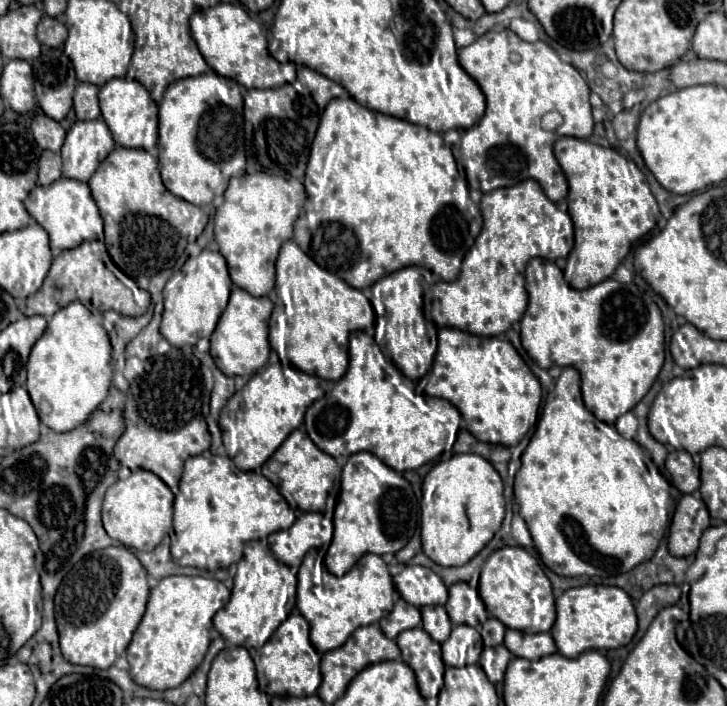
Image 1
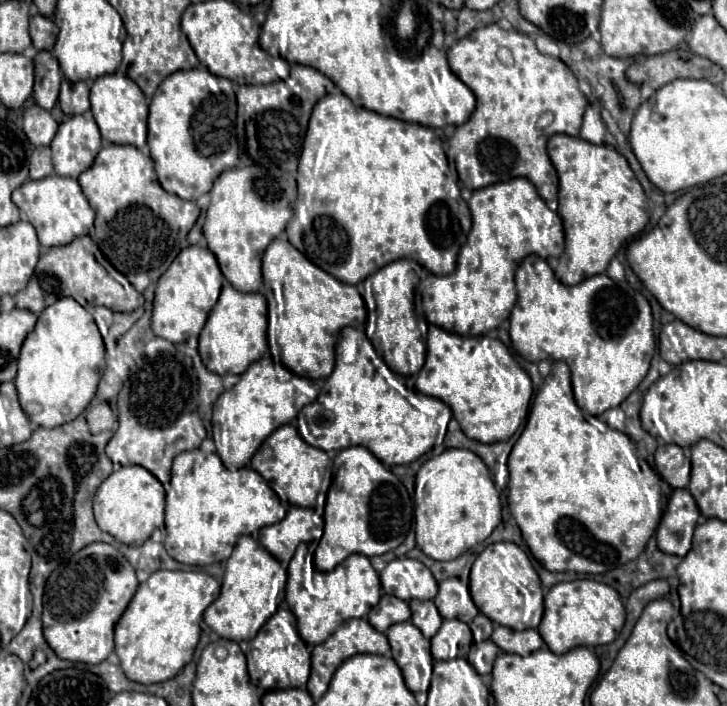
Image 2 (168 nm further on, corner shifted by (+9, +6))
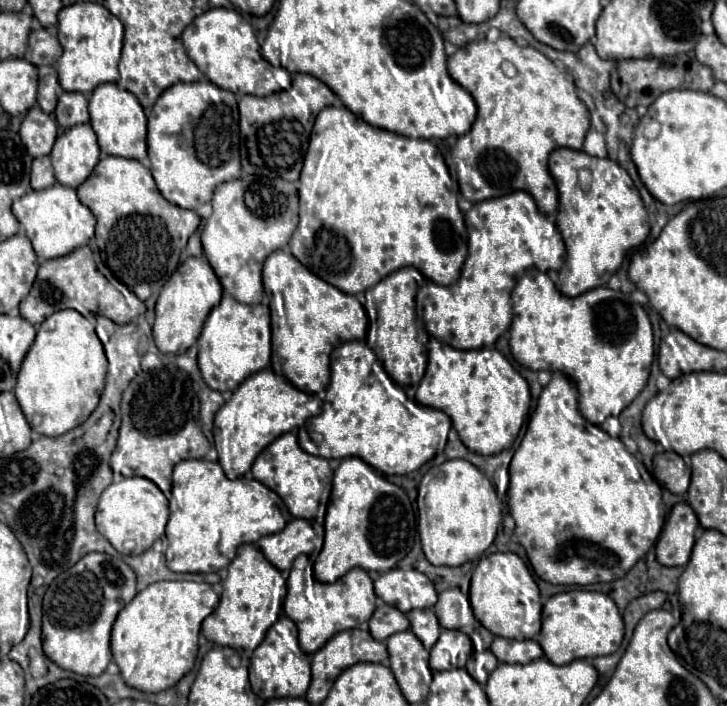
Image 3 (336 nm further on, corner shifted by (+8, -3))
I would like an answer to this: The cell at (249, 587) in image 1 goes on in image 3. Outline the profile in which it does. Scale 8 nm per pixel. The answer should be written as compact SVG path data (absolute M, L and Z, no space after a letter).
M254 545L238 547L236 559L228 567L228 577L222 583L224 593L220 597L220 605L208 615L202 623L202 635L208 641L218 645L226 645L232 649L252 651L262 643L266 631L274 625L280 613L280 605L286 595L286 581L282 573L262 555L262 551Z

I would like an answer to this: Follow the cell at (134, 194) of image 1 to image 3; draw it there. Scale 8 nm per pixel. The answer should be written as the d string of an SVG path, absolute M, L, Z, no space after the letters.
M114 155L100 159L92 175L78 187L78 199L98 219L96 241L118 281L166 281L180 265L180 253L192 235L184 223L200 225L194 211L172 205L160 195L150 169L136 159Z

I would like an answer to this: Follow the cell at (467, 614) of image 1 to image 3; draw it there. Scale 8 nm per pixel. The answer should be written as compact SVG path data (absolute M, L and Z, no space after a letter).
M446 589L438 595L438 603L434 605L434 613L444 629L456 629L466 635L474 631L476 617L472 613L468 597L460 589Z

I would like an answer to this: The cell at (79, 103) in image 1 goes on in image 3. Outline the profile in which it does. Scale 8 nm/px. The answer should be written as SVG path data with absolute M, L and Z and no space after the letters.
M64 91L58 99L56 107L56 121L62 127L74 127L80 123L88 123L88 99L82 93L68 93Z

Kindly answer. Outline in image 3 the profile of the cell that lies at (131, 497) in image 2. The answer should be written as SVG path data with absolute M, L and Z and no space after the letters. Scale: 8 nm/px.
M128 477L120 483L112 483L100 495L96 507L96 529L112 543L112 547L122 555L140 555L152 547L152 543L162 537L168 521L168 499L164 497L150 479Z

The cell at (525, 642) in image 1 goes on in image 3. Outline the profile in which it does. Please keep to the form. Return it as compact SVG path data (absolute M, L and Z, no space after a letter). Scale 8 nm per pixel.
M494 637L490 649L502 663L530 663L544 655L542 647L534 639L516 641L506 637Z

